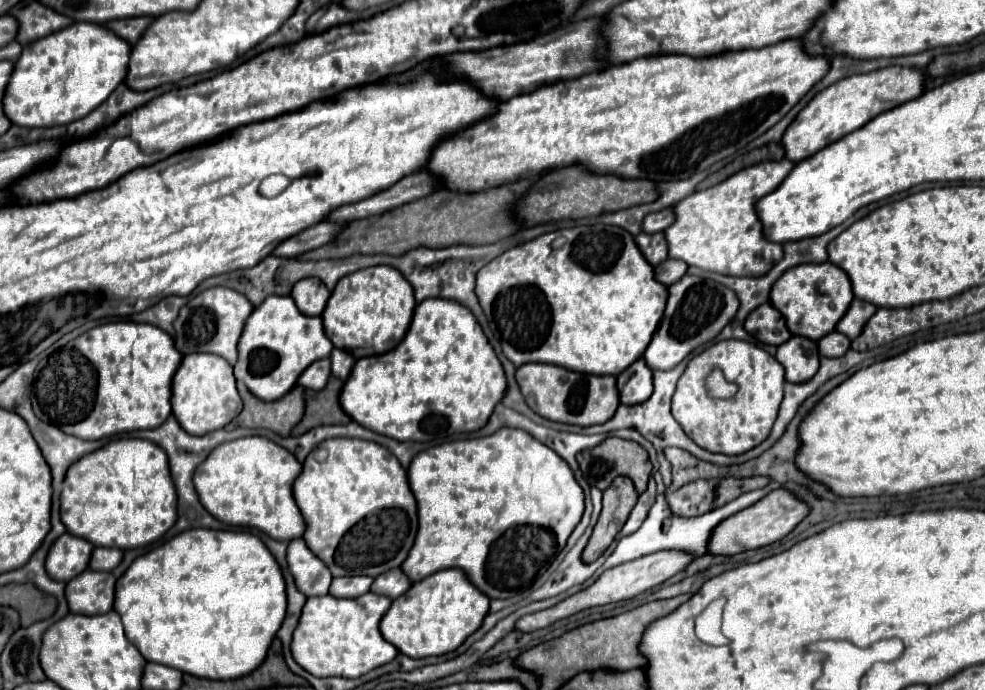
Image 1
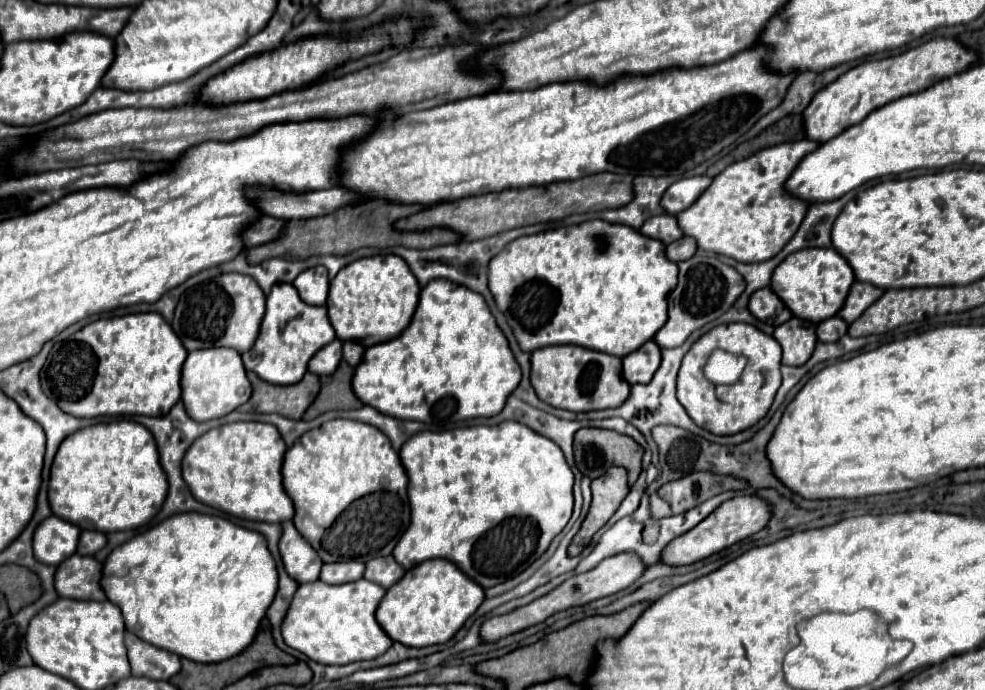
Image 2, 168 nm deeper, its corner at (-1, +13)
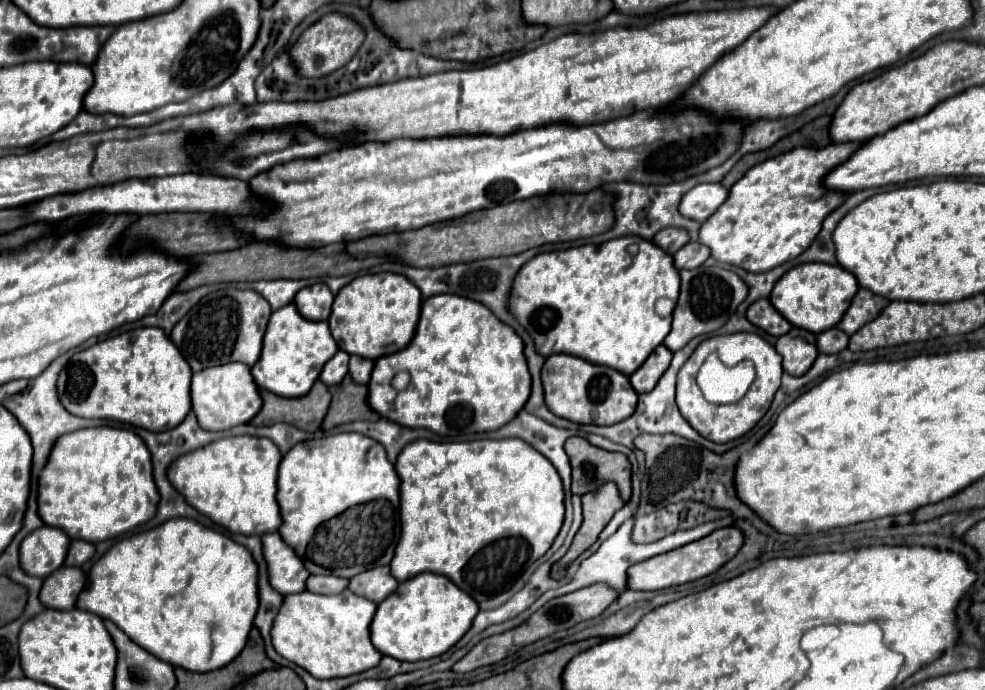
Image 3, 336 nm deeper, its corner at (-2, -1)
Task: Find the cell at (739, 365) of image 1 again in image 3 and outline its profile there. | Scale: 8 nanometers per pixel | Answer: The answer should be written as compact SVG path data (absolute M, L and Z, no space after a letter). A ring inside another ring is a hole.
M731 333L731 335L717 335L717 337L711 337L711 339L705 339L695 351L693 355L687 359L687 363L681 367L679 375L677 375L677 407L681 411L681 415L687 419L687 423L699 433L703 435L705 439L713 441L713 443L727 443L727 441L733 441L733 439L739 439L743 437L747 431L751 431L759 419L767 413L767 409L771 407L771 401L779 389L779 383L781 383L781 375L783 375L783 369L781 369L781 359L779 359L779 353L775 351L773 345L769 345L765 339L761 339L759 335L755 333ZM715 351L719 353L719 359L733 367L745 359L753 361L755 363L755 371L757 371L757 377L751 385L751 389L747 391L747 395L733 403L733 405L721 405L721 407L707 407L707 401L701 393L701 389L697 387L695 383L695 377L697 377L697 371L701 369L703 361L707 359L707 355Z

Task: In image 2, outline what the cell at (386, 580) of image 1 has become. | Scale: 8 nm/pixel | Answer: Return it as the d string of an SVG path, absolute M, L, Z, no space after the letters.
M376 557L374 561L366 563L364 569L364 579L378 583L380 587L388 589L392 587L396 581L400 581L404 575L404 569L394 561L394 557Z

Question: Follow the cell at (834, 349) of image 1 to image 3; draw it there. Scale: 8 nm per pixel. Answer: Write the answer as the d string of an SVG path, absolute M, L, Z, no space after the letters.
M837 327L827 329L827 331L817 335L817 349L819 349L819 353L827 353L827 355L839 353L839 351L847 349L847 343L849 343L849 337Z

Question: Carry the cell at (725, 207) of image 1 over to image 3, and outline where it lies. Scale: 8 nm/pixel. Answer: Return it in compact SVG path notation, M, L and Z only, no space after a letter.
M831 143L823 149L799 147L751 167L729 189L725 203L701 223L699 241L711 249L713 259L751 273L765 273L795 259L811 245L823 219L845 199L843 193L827 191L821 179L859 145L861 143Z

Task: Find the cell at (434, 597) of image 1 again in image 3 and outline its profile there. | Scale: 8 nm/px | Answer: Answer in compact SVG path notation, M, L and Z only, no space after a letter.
M421 573L403 581L395 593L377 605L371 623L371 641L384 656L416 662L443 655L471 627L479 605L471 595L455 587L451 579L435 573Z

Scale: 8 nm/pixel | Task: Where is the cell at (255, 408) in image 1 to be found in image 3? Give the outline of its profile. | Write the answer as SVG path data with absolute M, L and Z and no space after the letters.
M317 381L315 387L311 387L311 391L299 399L277 397L265 389L261 389L259 393L263 399L263 407L249 421L251 425L271 425L277 421L285 421L303 431L317 431L331 401L331 395L321 381Z

